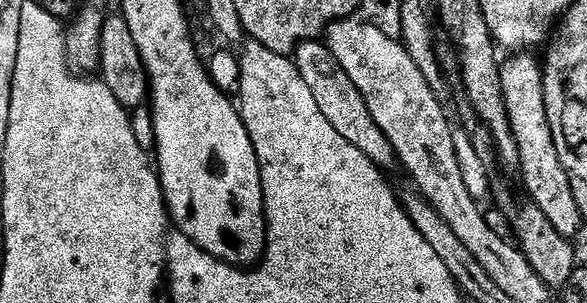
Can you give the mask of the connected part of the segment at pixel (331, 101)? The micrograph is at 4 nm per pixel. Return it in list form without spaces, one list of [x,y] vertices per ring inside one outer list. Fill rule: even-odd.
[[[327,42],[300,43],[294,52],[294,62],[306,85],[310,85],[310,93],[314,93],[314,101],[318,101],[322,117],[326,117],[326,121],[330,121],[330,125],[338,129],[338,134],[346,137],[346,141],[350,141],[354,149],[362,149],[362,153],[366,153],[366,157],[374,161],[381,170],[388,171],[390,167],[397,166],[397,153],[392,142],[380,128],[362,93],[358,93],[358,85],[350,81],[342,65],[338,65],[334,53],[330,53]]]

